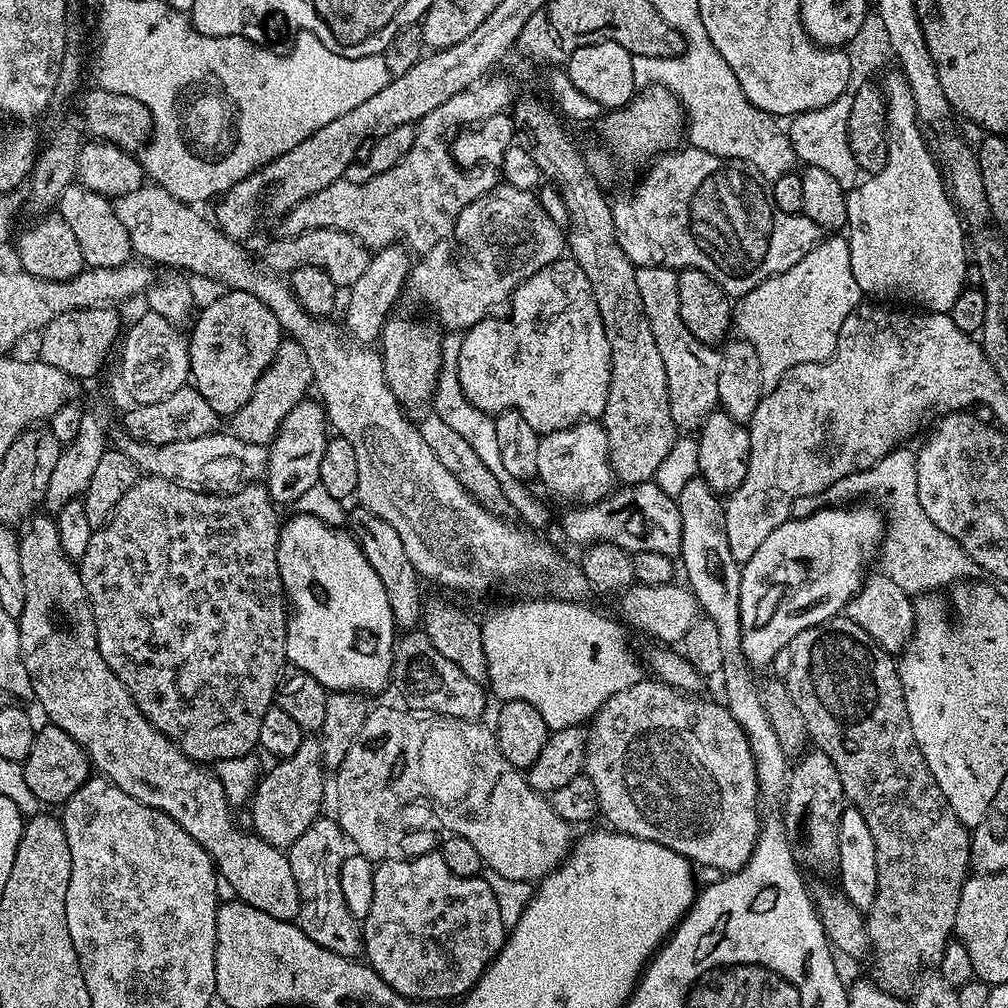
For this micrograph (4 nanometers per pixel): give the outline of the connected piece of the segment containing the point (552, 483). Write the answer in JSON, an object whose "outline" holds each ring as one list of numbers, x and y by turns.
{"outline":[[582,420,569,428,543,433,538,442,538,480,550,495,569,500,572,506,591,506,605,499,613,491,614,477,603,423]]}

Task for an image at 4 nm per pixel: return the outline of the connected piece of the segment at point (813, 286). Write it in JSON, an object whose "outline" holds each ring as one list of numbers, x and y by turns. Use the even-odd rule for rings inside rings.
{"outline":[[832,234,827,238,821,239,820,243,814,245,806,254,806,258,802,258,802,262,794,262,794,266,790,266,790,270,786,270,782,274,772,276,766,282,762,282,758,286,754,286,754,290,750,290,745,296,739,297,734,304,734,328,735,331,743,338,746,343,754,350,754,354,758,354,758,362,762,370,762,390,765,394,770,390,774,390,774,386,778,386,778,382,782,382,782,378,790,370,794,370,794,366,802,366,803,364,822,364,829,360,836,353,836,343,838,342,838,334,842,330,842,322,846,322,846,318,853,312,855,308,861,307,862,293,858,282,854,282,854,270,850,270,850,246,847,239,840,234]]}

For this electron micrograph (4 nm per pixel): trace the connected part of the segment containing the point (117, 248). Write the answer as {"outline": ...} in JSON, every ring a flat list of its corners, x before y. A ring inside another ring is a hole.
{"outline":[[73,182,66,190,62,190,59,207,62,209,66,226,70,226,74,238,78,238,78,246,82,250,82,258,87,267,117,268,133,259,130,234,126,234,126,226,122,226,109,197]]}

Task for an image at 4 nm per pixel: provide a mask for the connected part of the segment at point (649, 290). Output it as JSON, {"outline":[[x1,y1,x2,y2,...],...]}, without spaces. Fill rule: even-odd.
{"outline":[[637,268,638,290,642,302,646,306,646,318,650,318,650,330,654,330,654,342,658,342,658,351,662,353,662,362,666,365,666,382,670,394,670,418,674,418,677,429,685,433,695,433,708,421,710,414,717,411,718,370,722,370,722,355,713,345,698,342,690,330,682,322,682,314,678,310,678,272,675,268]]}

